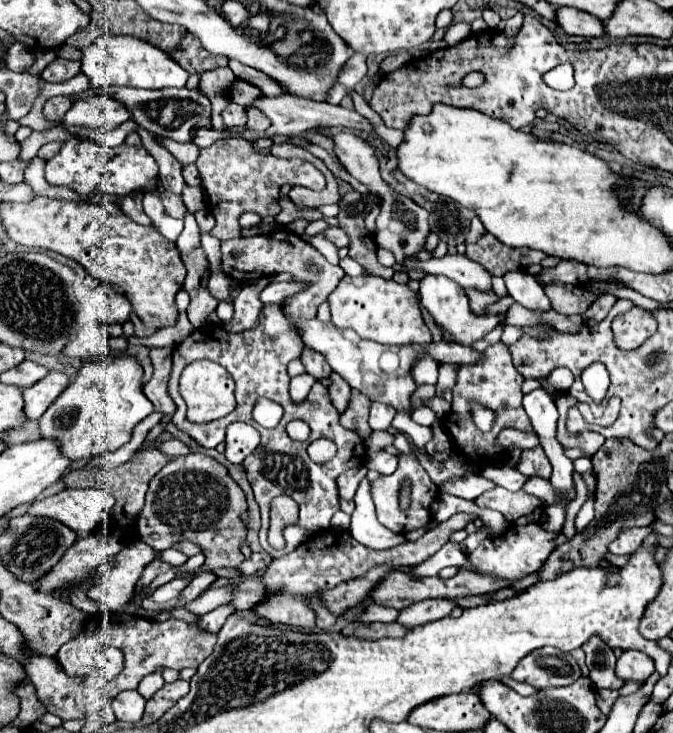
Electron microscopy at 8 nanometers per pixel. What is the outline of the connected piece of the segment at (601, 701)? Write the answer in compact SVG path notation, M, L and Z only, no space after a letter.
M598 690L596 692L596 702L598 702L598 708L604 712L604 714L608 714L610 712L610 706L614 704L614 700L618 698L618 692L614 692L614 690Z

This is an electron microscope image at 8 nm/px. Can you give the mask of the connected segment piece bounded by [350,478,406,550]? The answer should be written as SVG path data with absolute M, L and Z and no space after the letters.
M364 478L356 490L354 496L356 510L352 514L352 524L350 524L350 534L356 536L356 540L364 546L376 548L376 550L386 550L392 544L400 544L406 538L402 534L394 534L388 528L384 528L376 520L374 504L370 498L370 482Z

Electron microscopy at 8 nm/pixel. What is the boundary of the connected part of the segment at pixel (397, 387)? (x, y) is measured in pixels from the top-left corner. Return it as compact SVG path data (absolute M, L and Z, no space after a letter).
M286 316L286 320L300 334L304 346L312 348L314 352L320 352L328 360L330 368L338 376L342 376L354 390L362 392L372 402L384 402L384 404L388 404L396 410L404 410L404 412L412 412L410 398L416 390L416 382L412 378L412 368L418 362L418 358L430 356L438 364L448 364L448 362L470 364L480 358L480 354L476 354L472 348L462 346L462 344L454 344L454 342L444 342L444 340L430 342L430 344L386 346L386 344L358 338L358 334L354 334L354 330L336 328L332 322L320 322L318 318L294 320L294 318Z

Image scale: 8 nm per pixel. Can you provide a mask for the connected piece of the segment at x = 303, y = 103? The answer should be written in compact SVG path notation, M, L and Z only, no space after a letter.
M282 94L276 98L258 98L252 102L254 108L258 108L260 112L264 112L270 120L272 126L266 130L264 136L272 138L274 134L288 134L288 136L296 136L300 132L306 130L316 130L322 126L344 126L344 128L354 128L354 130L362 130L362 132L374 132L374 126L368 118L360 116L356 110L346 110L342 106L332 106L332 104L324 104L324 102L312 102L312 100L304 100L304 98L294 98L290 94Z

